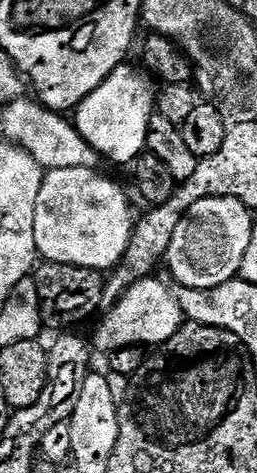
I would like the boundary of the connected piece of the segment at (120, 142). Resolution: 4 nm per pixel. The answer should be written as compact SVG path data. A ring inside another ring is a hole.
M128 66L115 67L108 79L80 102L74 111L74 122L78 133L82 133L88 144L107 162L109 159L112 163L132 165L146 151L158 95L154 87L152 91L153 80L139 66Z

